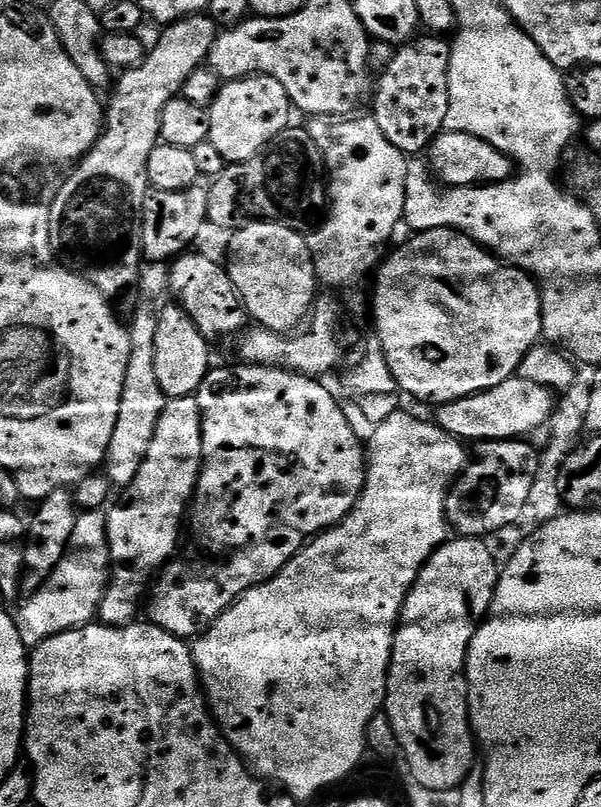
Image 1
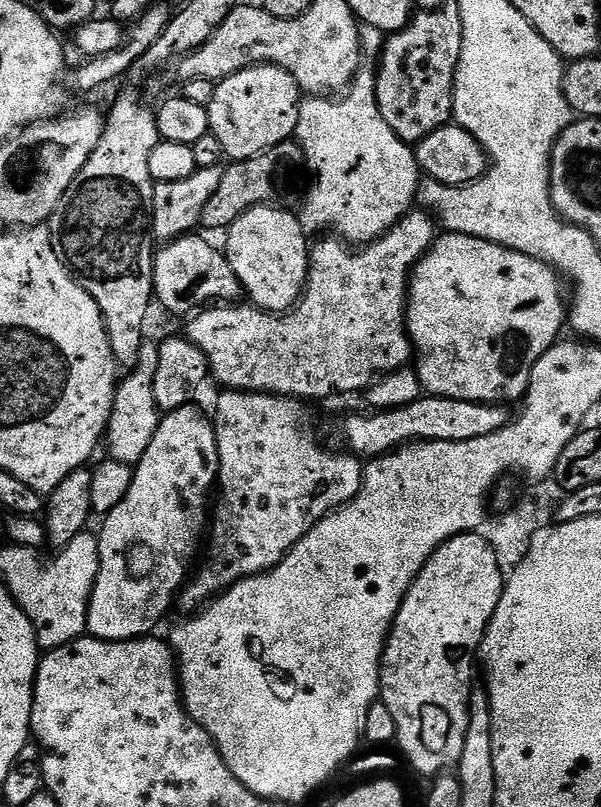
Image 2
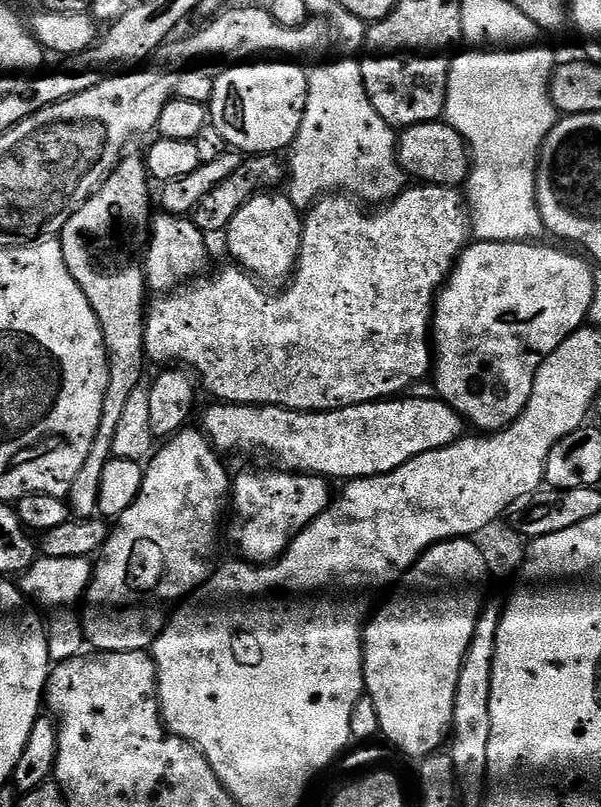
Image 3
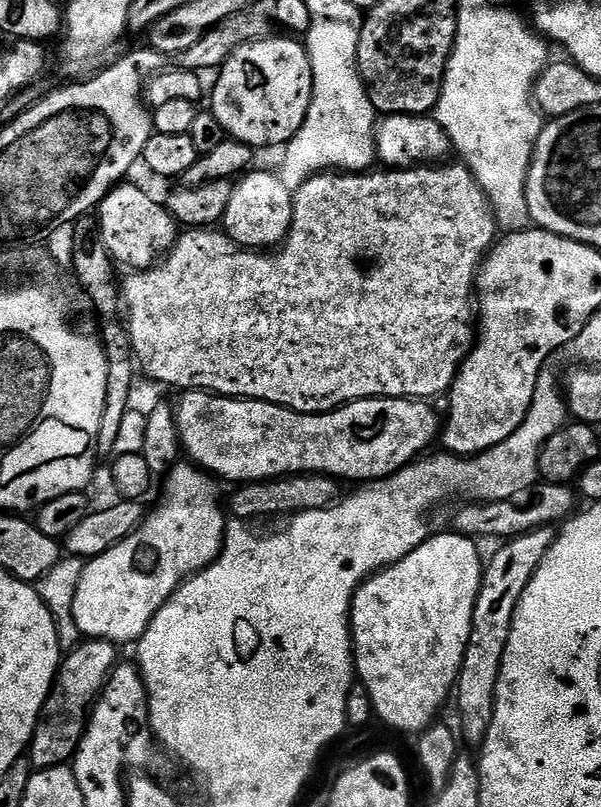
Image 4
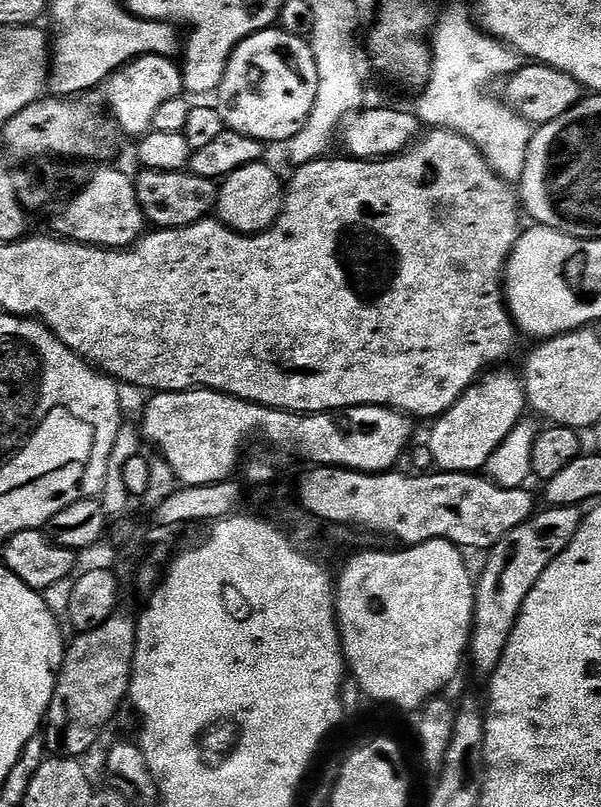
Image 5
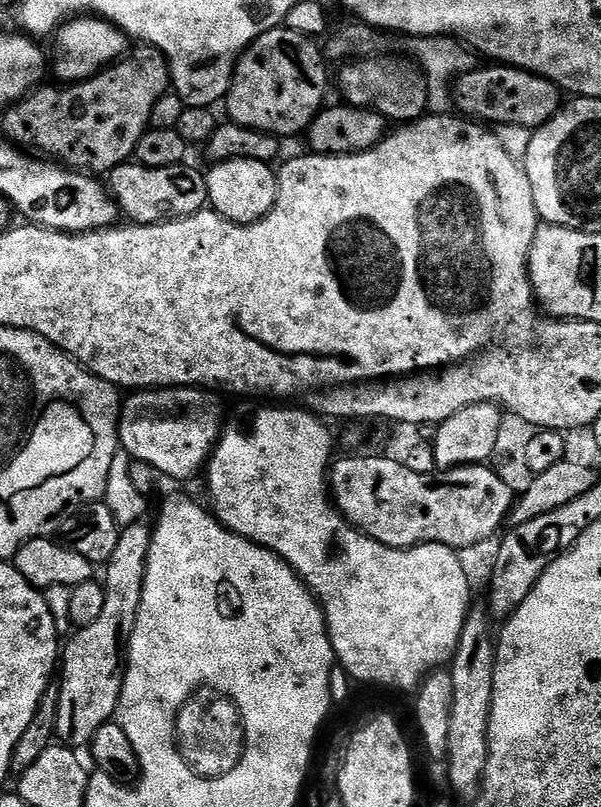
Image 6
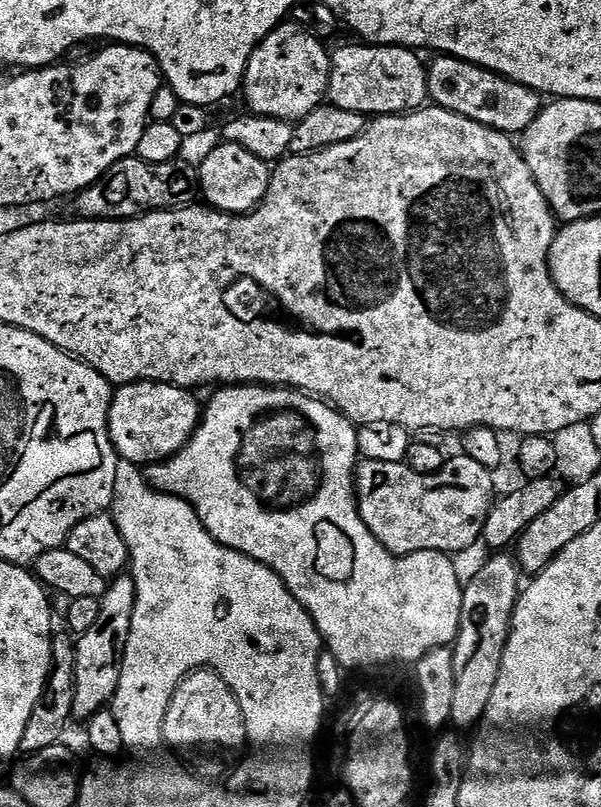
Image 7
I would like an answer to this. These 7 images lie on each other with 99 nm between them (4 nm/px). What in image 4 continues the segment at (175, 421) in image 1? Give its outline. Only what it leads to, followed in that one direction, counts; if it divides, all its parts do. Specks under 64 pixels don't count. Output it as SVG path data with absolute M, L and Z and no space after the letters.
M177 462L169 470L164 484L164 497L156 509L145 515L143 522L126 538L118 541L106 554L93 556L75 577L74 614L72 624L81 632L81 637L90 640L108 640L111 644L123 646L139 641L150 626L154 614L171 598L185 580L204 568L215 564L224 548L226 531L226 508L220 505L217 481L203 468L191 462Z

